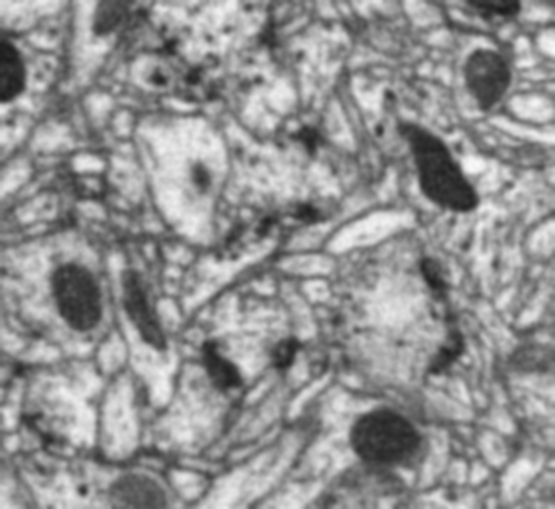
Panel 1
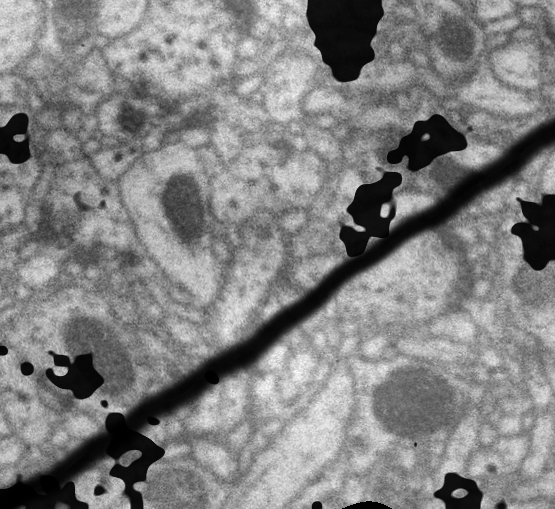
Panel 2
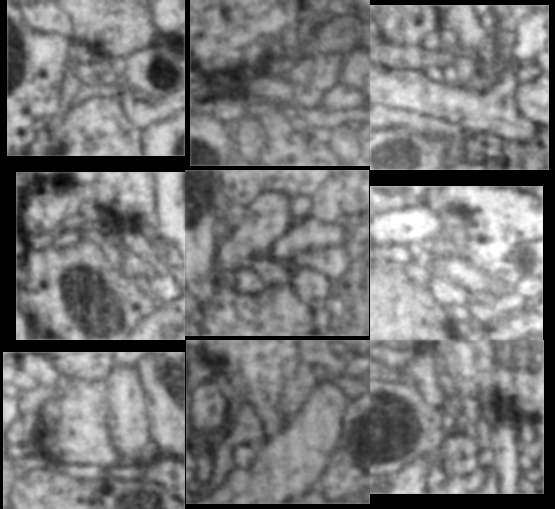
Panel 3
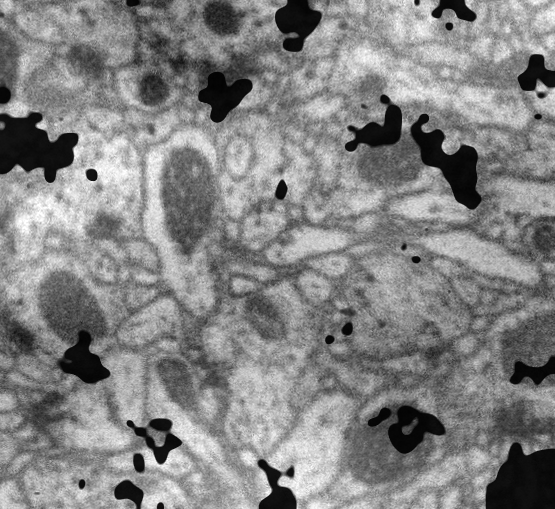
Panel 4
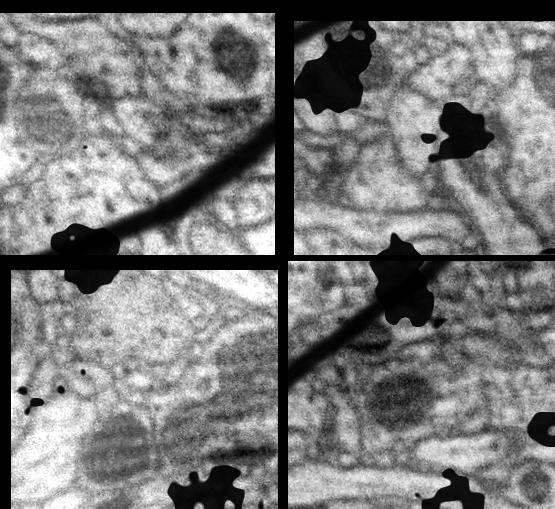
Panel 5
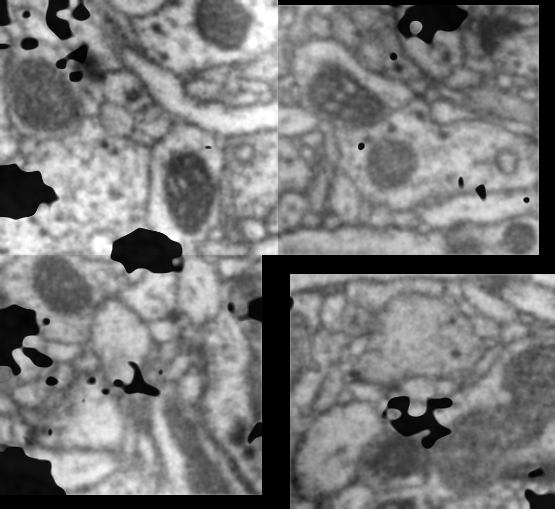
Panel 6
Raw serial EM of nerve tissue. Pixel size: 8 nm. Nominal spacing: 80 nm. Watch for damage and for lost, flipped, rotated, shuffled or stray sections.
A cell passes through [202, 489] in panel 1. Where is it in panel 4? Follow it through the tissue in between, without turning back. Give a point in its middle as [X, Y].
[173, 458]

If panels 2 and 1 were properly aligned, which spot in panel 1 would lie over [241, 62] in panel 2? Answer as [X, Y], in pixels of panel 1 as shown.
[275, 31]

